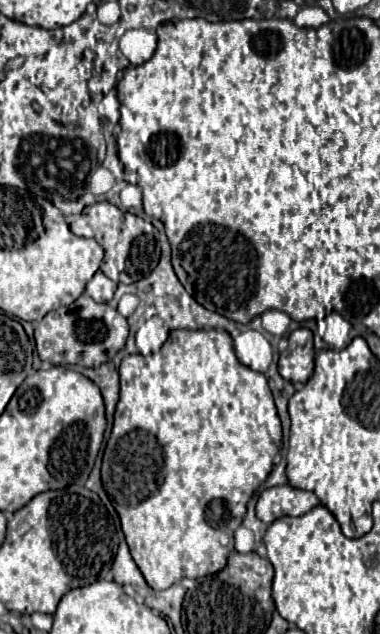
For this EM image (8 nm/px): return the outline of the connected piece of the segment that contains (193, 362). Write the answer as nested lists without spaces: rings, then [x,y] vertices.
[[[172,330],[170,338],[158,352],[158,356],[142,356],[142,354],[130,354],[120,364],[120,400],[114,414],[114,426],[110,440],[104,450],[104,464],[102,464],[102,482],[104,488],[120,516],[122,532],[126,536],[126,542],[130,546],[130,554],[140,568],[142,576],[146,578],[148,586],[154,590],[166,590],[174,582],[182,578],[198,578],[206,574],[216,574],[226,566],[226,558],[230,550],[234,548],[234,532],[242,524],[242,518],[246,514],[246,504],[250,500],[250,494],[268,478],[274,456],[278,454],[282,444],[282,426],[280,418],[274,406],[272,392],[268,388],[268,380],[264,374],[254,372],[246,368],[244,364],[238,364],[238,358],[234,354],[232,338],[226,330]]]

